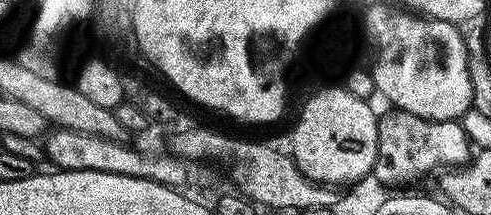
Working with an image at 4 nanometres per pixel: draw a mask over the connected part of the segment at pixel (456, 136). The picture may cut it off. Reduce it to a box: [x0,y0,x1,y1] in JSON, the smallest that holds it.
[373,109,473,189]

